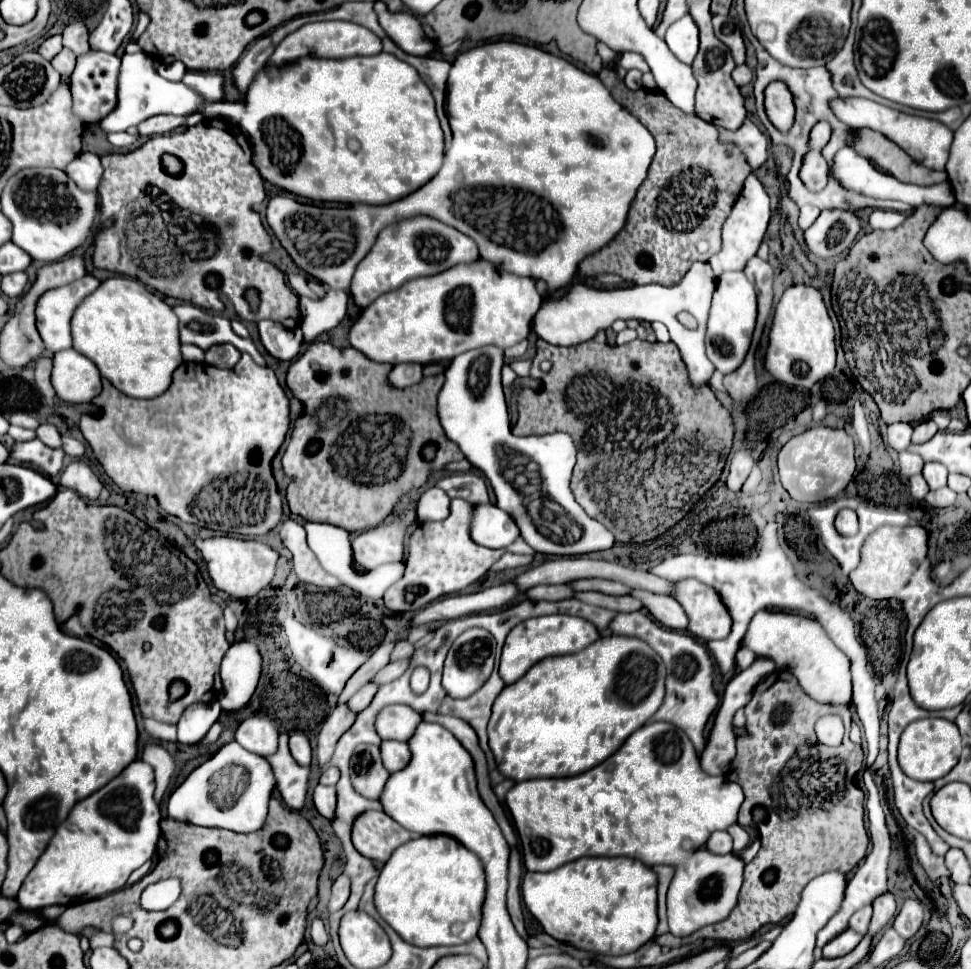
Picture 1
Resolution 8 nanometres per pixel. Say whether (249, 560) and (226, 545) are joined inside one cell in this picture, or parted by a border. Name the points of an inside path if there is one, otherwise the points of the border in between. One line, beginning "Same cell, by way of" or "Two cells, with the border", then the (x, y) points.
Same cell, by way of (235, 554)

